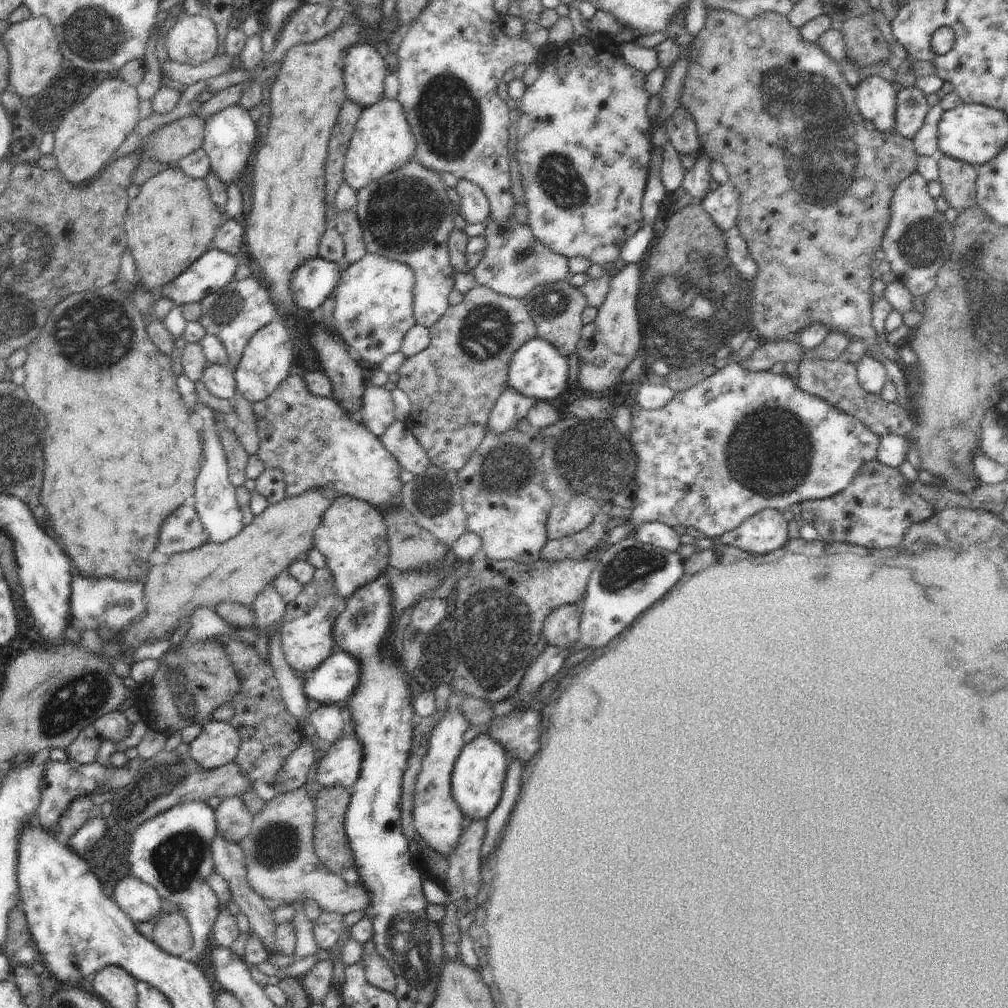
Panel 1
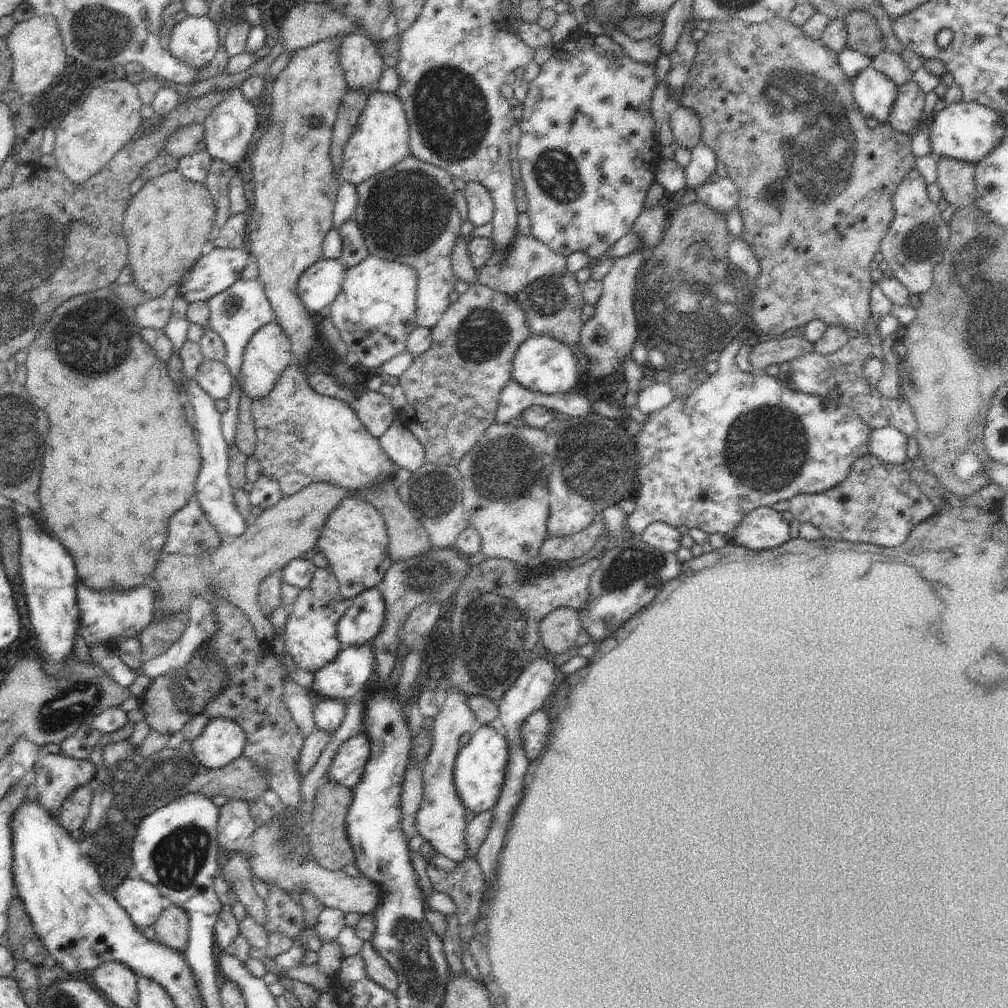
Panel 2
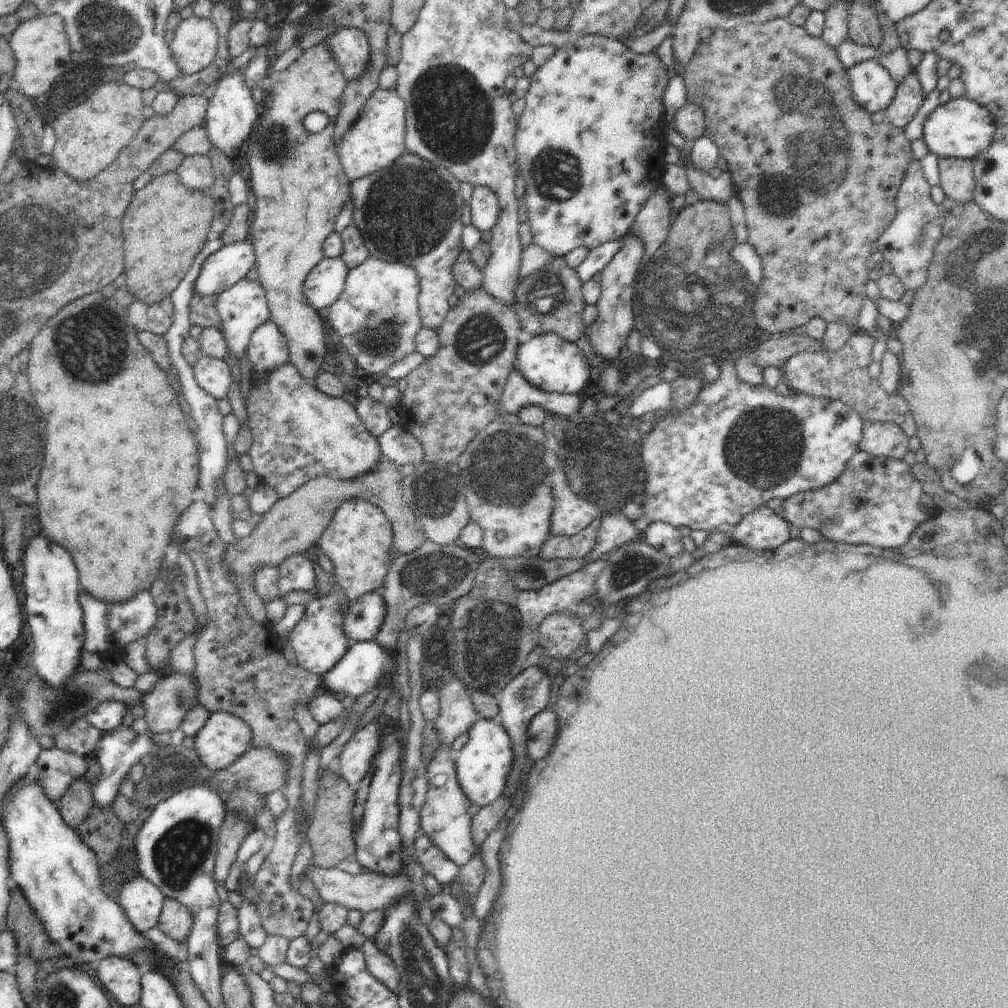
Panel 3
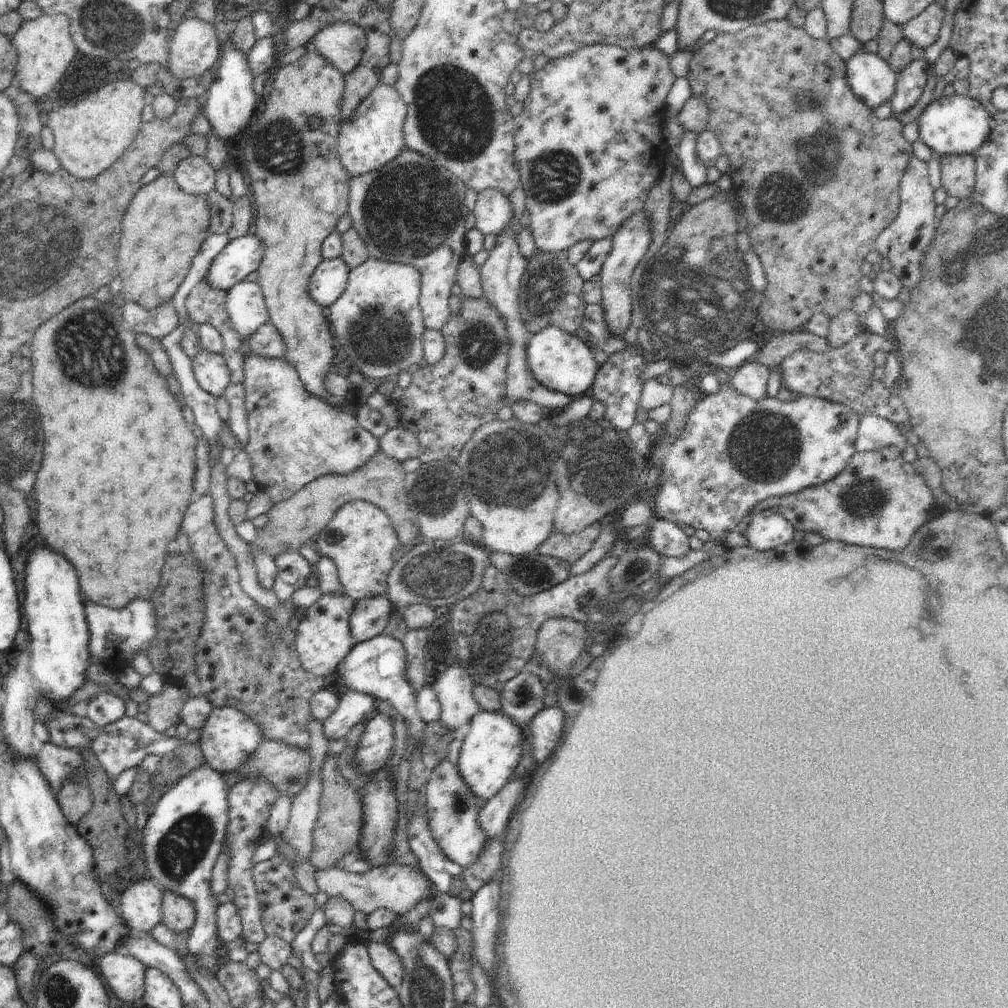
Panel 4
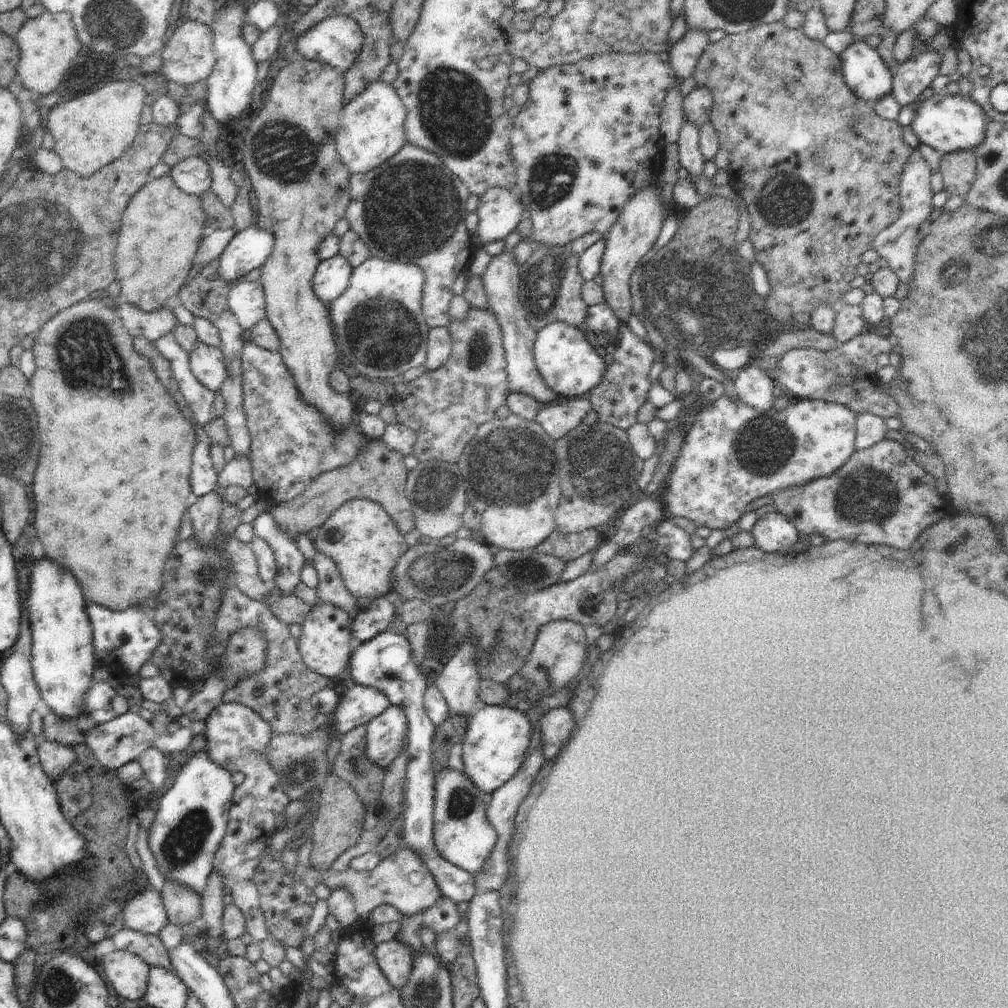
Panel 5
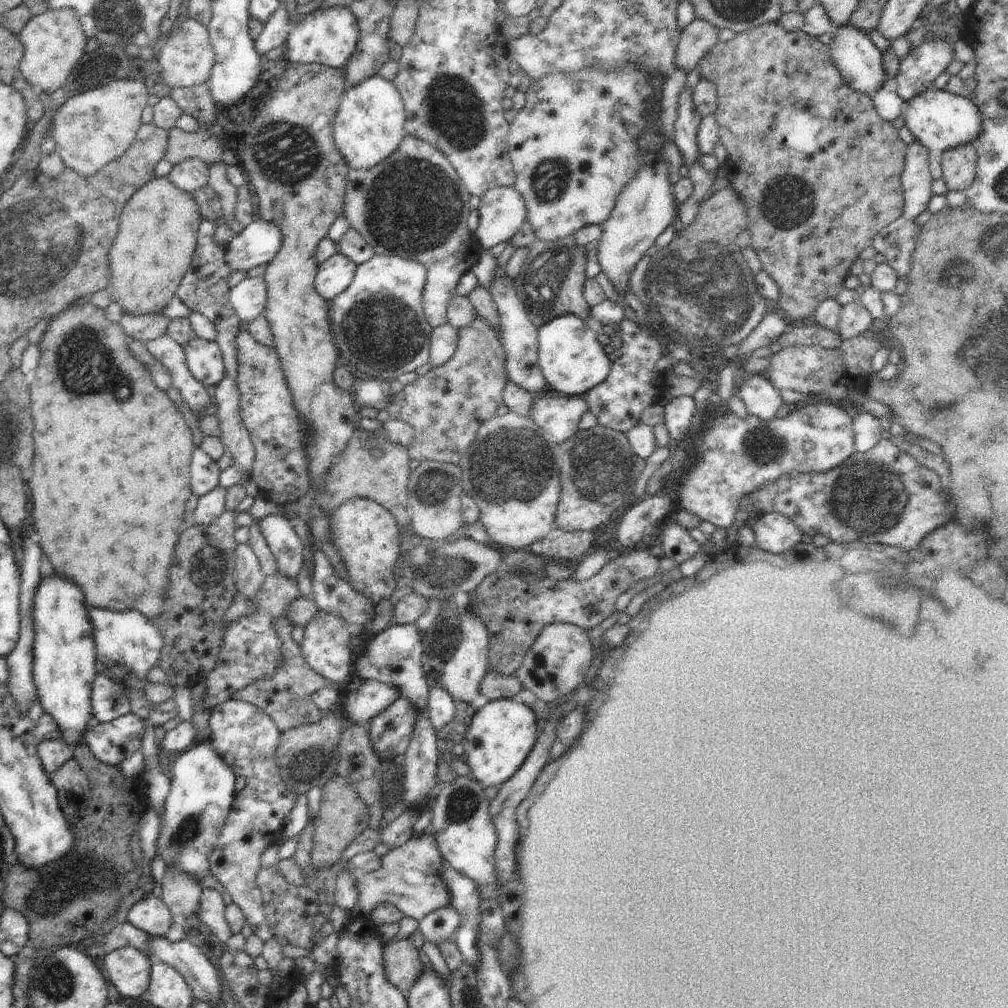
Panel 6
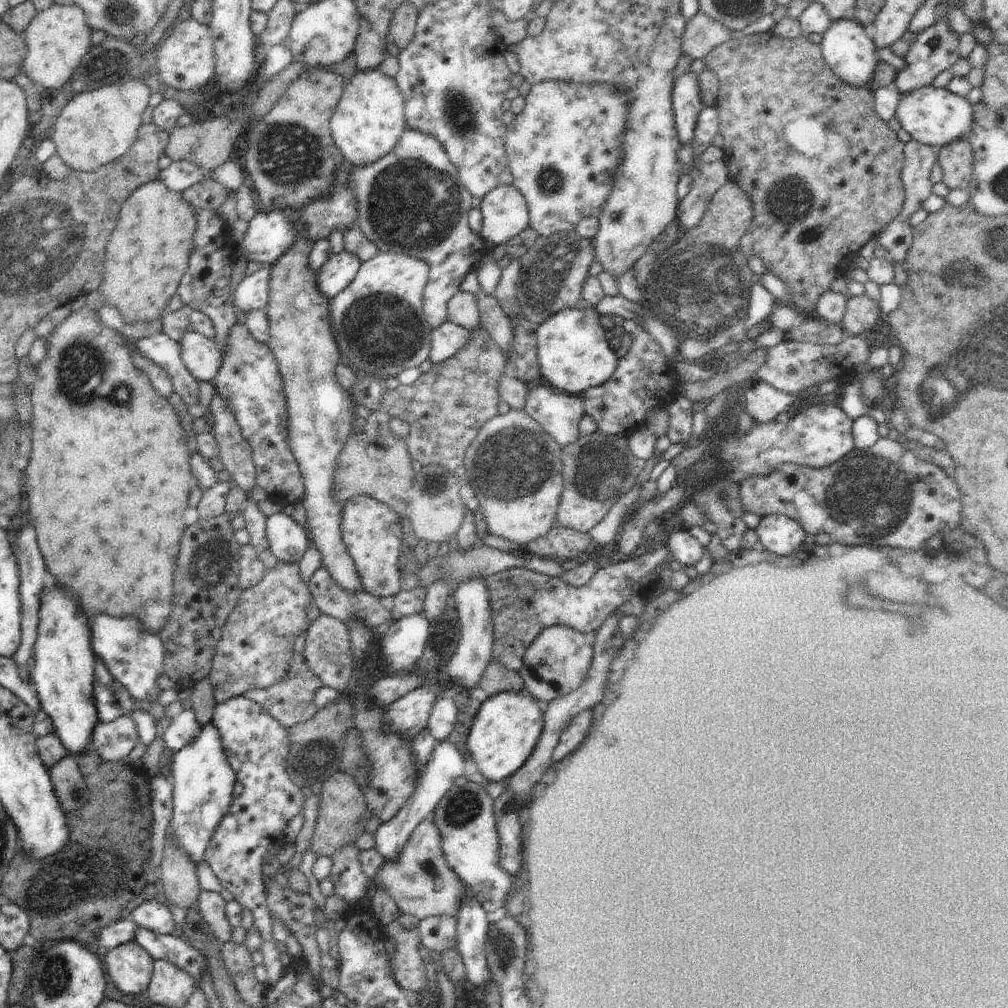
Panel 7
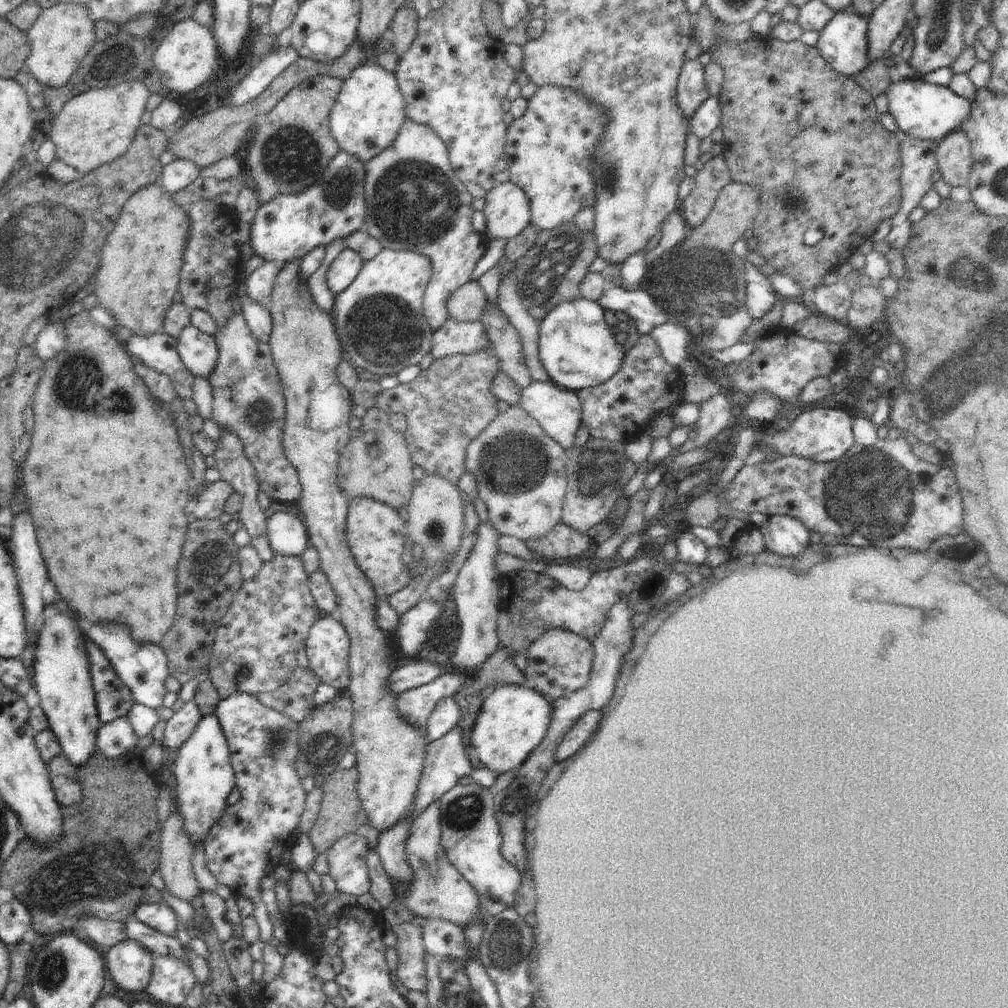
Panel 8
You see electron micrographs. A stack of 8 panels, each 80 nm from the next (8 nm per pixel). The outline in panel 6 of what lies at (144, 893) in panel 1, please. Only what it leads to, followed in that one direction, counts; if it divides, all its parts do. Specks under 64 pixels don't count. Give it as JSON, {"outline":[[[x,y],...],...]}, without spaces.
{"outline":[[[148,895],[136,902],[128,912],[127,922],[151,937],[164,937],[175,920],[161,897]]]}

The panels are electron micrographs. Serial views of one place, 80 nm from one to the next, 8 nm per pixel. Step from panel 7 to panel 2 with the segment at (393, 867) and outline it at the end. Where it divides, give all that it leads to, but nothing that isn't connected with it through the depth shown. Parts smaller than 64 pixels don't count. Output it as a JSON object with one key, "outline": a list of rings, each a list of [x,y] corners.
{"outline":[[[284,807],[277,808],[270,822],[257,825],[247,842],[249,846],[247,861],[251,876],[261,880],[268,889],[275,885],[288,894],[294,890],[298,890],[301,894],[304,891],[311,891],[326,909],[340,909],[346,915],[348,913],[360,913],[361,915],[371,913],[379,901],[381,893],[379,887],[365,876],[350,878],[343,870],[334,872],[320,866],[310,856],[310,850],[307,847],[309,828],[301,827],[298,823],[285,825],[285,820],[280,815],[282,810]]]}

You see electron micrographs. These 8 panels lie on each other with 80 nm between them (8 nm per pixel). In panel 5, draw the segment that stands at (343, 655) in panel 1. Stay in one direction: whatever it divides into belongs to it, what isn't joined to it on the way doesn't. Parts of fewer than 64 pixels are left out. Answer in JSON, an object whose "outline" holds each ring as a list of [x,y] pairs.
{"outline":[[[392,630],[382,631],[373,639],[363,643],[354,644],[353,653],[349,660],[352,680],[357,685],[375,688],[382,692],[391,705],[401,708],[407,720],[407,739],[409,742],[406,755],[408,756],[407,771],[405,773],[406,793],[404,843],[420,857],[442,895],[458,902],[470,902],[478,892],[475,888],[475,880],[471,873],[446,860],[436,848],[433,839],[433,808],[434,808],[434,783],[435,774],[431,773],[433,761],[432,739],[435,724],[428,718],[423,705],[424,689],[428,686],[430,678],[424,671],[418,670],[412,656],[409,639],[400,632]]]}

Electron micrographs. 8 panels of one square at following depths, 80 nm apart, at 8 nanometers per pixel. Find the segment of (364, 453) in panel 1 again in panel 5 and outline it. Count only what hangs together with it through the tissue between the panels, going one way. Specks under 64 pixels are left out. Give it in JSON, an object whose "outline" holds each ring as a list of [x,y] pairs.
{"outline":[[[252,340],[250,343],[244,342],[244,344],[241,356],[242,386],[247,427],[251,434],[249,458],[251,459],[253,484],[260,491],[260,498],[268,500],[272,505],[280,505],[296,498],[301,492],[308,489],[309,484],[322,473],[348,466],[361,455],[370,440],[354,422],[339,431],[333,429],[320,409],[305,403],[293,374],[285,365],[279,352],[260,348]]]}

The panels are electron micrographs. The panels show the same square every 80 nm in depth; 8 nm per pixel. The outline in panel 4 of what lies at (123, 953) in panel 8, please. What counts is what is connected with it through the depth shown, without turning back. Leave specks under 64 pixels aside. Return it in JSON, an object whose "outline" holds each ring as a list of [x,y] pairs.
{"outline":[[[112,952],[104,955],[98,966],[110,990],[120,1000],[134,1004],[144,996],[146,966],[137,958]]]}

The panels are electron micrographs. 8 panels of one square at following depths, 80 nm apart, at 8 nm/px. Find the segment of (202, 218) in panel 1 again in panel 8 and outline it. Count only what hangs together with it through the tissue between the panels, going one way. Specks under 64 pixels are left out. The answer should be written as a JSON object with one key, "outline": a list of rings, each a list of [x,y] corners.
{"outline":[[[155,182],[137,190],[126,201],[114,230],[108,235],[108,240],[104,244],[100,264],[102,268],[94,290],[99,306],[110,310],[118,322],[118,329],[127,328],[134,336],[142,338],[162,331],[166,313],[179,285],[184,248],[188,244],[188,232],[190,232],[188,207],[178,206],[172,200],[171,194],[164,192]]]}

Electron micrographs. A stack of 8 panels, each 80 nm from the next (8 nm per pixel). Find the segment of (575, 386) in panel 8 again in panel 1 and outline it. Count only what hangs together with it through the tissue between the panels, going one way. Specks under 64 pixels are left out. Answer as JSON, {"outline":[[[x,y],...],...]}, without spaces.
{"outline":[[[537,336],[524,343],[524,346],[521,346],[512,357],[508,369],[507,386],[518,394],[537,401],[554,400],[567,388],[568,368],[568,357],[561,355],[552,343]]]}

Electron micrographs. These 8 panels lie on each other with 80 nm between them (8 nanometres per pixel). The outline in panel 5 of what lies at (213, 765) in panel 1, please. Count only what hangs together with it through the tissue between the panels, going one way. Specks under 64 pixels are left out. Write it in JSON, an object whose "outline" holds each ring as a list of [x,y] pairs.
{"outline":[[[221,702],[211,710],[211,713],[205,720],[203,735],[206,739],[204,750],[210,760],[230,773],[243,772],[245,774],[243,783],[234,789],[233,803],[229,810],[229,821],[224,838],[220,842],[219,849],[214,857],[213,870],[222,873],[225,891],[231,894],[233,903],[242,911],[245,918],[245,932],[250,934],[254,943],[260,944],[269,935],[269,932],[265,925],[267,916],[259,899],[260,893],[256,883],[253,881],[254,871],[259,862],[263,860],[261,857],[262,850],[275,835],[276,816],[282,813],[290,803],[289,796],[280,786],[278,775],[272,770],[271,765],[264,756],[267,744],[271,741],[274,734],[271,726],[249,706],[247,707],[237,702]]]}

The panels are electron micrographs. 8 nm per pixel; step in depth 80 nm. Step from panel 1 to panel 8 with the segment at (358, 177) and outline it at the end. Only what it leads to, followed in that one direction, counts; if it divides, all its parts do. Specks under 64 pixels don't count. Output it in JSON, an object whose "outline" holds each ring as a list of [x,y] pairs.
{"outline":[[[372,60],[360,64],[351,76],[343,81],[340,94],[329,114],[329,125],[331,135],[336,139],[341,150],[367,163],[394,144],[406,118],[405,100],[400,92],[395,73],[378,66],[376,61]]]}

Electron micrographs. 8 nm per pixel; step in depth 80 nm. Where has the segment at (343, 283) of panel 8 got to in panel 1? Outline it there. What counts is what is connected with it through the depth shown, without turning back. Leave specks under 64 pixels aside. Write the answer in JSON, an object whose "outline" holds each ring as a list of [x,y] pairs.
{"outline":[[[318,256],[297,266],[289,282],[296,308],[318,308],[337,288],[340,274],[338,263]]]}

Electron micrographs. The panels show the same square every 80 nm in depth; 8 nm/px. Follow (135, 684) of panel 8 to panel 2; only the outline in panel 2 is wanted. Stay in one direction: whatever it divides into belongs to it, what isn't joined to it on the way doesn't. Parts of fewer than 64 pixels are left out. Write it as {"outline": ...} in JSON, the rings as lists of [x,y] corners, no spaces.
{"outline":[[[78,584],[76,604],[80,611],[80,624],[77,632],[84,638],[89,648],[94,642],[104,642],[111,649],[111,646],[116,644],[114,638],[138,637],[138,634],[154,620],[155,602],[153,590],[148,586],[140,586],[130,592],[112,590],[112,588],[98,592],[84,584]]]}

